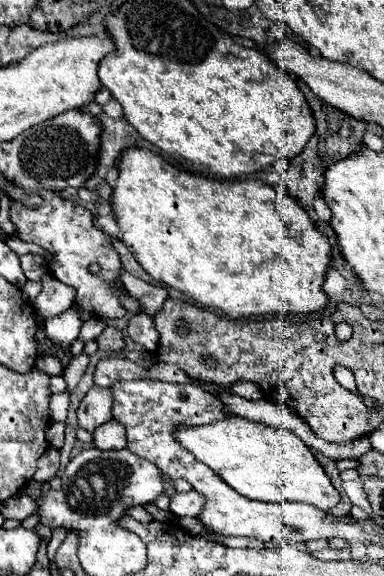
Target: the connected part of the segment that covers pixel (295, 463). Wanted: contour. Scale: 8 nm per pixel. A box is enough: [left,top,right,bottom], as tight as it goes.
[174,415,340,511]

